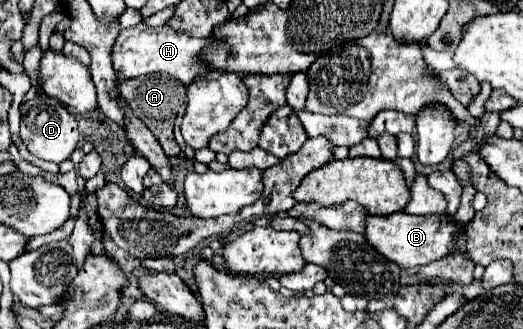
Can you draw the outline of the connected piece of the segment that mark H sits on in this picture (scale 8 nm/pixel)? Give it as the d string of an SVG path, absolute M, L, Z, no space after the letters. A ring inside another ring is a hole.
M139 23L129 29L121 29L113 49L113 69L119 77L131 79L139 75L149 75L149 73L167 73L171 77L177 77L185 85L189 85L195 75L203 75L209 67L199 61L199 53L209 49L213 45L211 39L191 39L181 31L173 31L169 25L159 25L159 27L149 27L147 23Z

